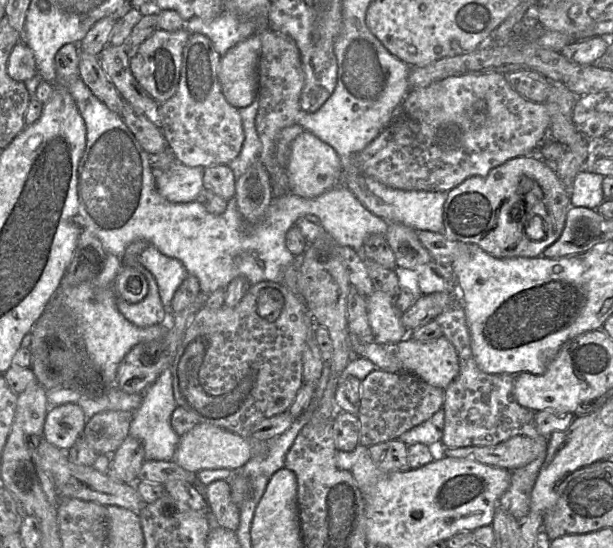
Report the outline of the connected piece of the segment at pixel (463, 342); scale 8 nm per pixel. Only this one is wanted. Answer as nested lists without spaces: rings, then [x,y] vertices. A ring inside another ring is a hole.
[[[462,302],[453,303],[435,320],[445,337],[454,347],[459,373],[444,389],[442,409],[444,427],[441,445],[445,448],[493,446],[514,436],[532,439],[543,437],[535,424],[535,412],[519,405],[513,396],[514,377],[509,374],[488,374],[477,366],[471,348],[471,336]]]

